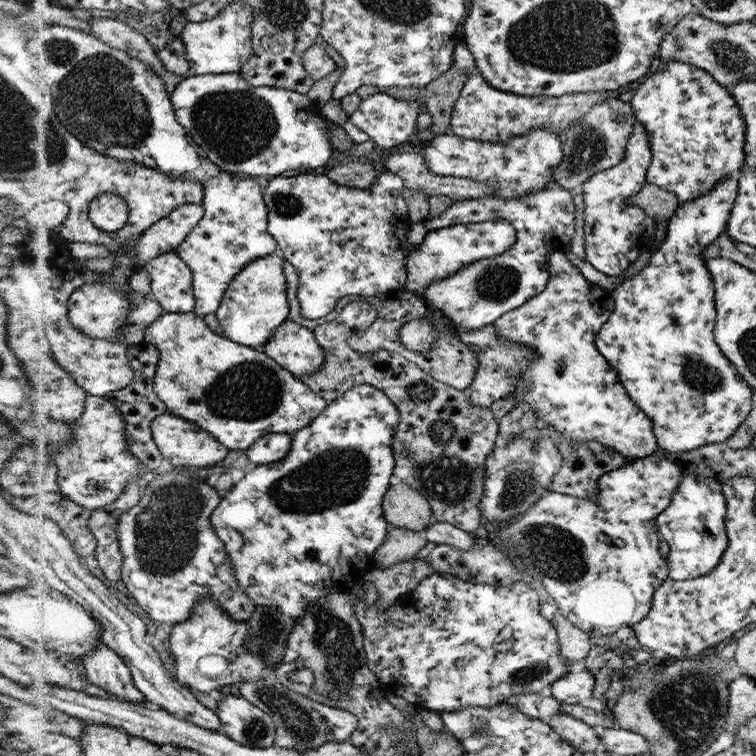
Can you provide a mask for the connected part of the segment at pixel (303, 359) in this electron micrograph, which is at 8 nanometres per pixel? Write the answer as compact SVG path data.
M291 320L275 330L263 350L300 379L321 369L324 362L323 347L315 339L314 331Z

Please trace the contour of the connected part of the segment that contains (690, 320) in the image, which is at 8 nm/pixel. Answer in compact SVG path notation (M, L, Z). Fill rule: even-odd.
M734 172L717 182L710 192L679 205L679 208L675 210L674 216L669 218L665 240L660 247L654 249L650 263L631 279L624 281L621 286L618 286L610 294L614 302L616 302L616 314L611 314L608 317L608 326L604 326L604 330L600 329L600 338L595 340L595 342L600 342L600 350L604 350L604 354L608 354L607 361L610 366L616 366L616 370L620 370L620 374L624 374L623 385L626 387L627 393L639 405L640 410L643 410L644 414L647 414L648 418L652 419L655 437L658 439L658 449L664 449L671 453L691 451L715 442L725 442L728 438L734 436L735 430L750 416L750 412L754 408L754 390L716 344L713 335L716 320L714 282L707 269L705 260L702 258L702 251L727 229L727 222L731 218L731 208L735 204L736 197L739 196L740 177L740 173Z

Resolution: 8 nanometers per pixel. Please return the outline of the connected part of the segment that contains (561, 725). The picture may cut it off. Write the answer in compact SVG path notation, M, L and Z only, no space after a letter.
M559 711L550 719L549 725L581 753L603 748L599 732L572 715Z

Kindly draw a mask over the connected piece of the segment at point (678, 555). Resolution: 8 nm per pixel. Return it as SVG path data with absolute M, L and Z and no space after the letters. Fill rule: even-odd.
M685 474L672 495L671 506L656 518L659 535L670 546L667 557L670 579L690 580L712 573L723 561L728 538L725 530L727 503L717 480L697 474Z

